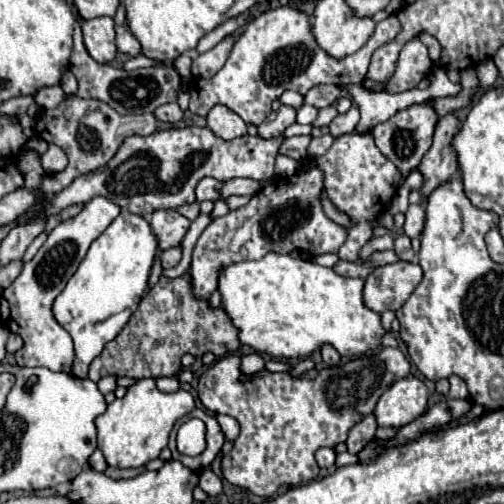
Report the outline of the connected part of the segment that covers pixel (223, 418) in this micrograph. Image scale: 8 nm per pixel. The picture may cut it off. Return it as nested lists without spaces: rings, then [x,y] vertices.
[[[219,414],[217,416],[219,424],[221,424],[221,430],[225,434],[227,440],[235,440],[239,436],[239,422],[233,418],[233,416],[227,416],[227,414]]]

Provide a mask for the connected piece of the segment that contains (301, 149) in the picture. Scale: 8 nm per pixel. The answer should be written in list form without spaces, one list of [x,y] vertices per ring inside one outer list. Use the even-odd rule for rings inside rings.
[[[293,136],[293,138],[287,138],[281,148],[279,148],[279,154],[285,154],[285,156],[291,156],[293,160],[305,160],[305,152],[307,152],[307,146],[311,142],[311,136]]]

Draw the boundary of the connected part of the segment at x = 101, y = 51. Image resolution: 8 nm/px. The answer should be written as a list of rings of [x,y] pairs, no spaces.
[[[79,16],[79,20],[81,20],[83,42],[85,42],[85,48],[87,48],[89,56],[91,56],[93,60],[97,60],[99,64],[107,64],[107,62],[111,62],[111,60],[115,58],[115,54],[117,54],[117,48],[115,48],[115,30],[113,30],[115,24],[113,24],[113,18],[103,16],[103,18],[93,18],[93,20],[83,20],[83,18]]]

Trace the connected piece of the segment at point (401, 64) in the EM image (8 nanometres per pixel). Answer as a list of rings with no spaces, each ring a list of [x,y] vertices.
[[[413,38],[411,42],[407,42],[399,54],[397,60],[397,68],[395,74],[389,78],[389,82],[385,84],[377,84],[377,82],[369,82],[365,80],[363,84],[369,90],[387,90],[387,92],[405,92],[415,88],[431,70],[433,62],[427,54],[427,48],[419,42],[419,38]]]

